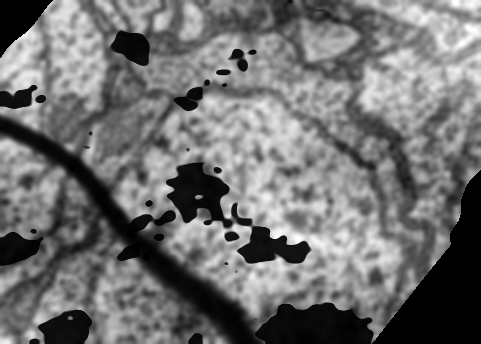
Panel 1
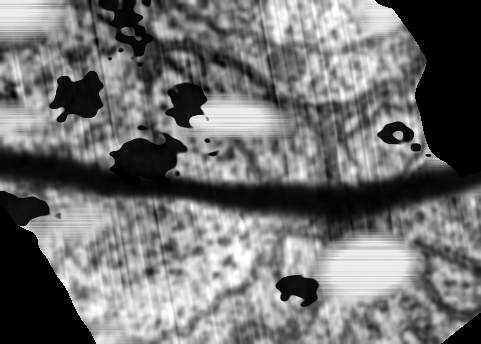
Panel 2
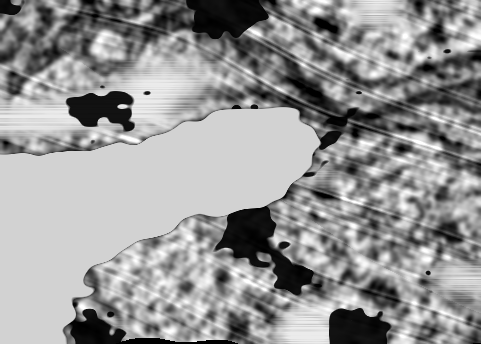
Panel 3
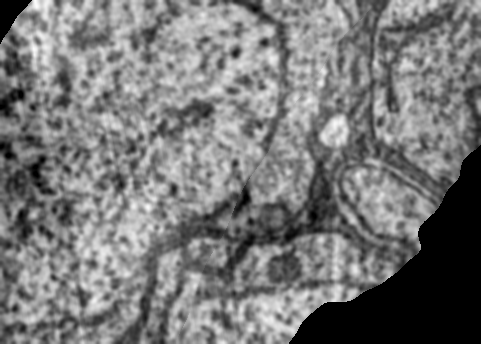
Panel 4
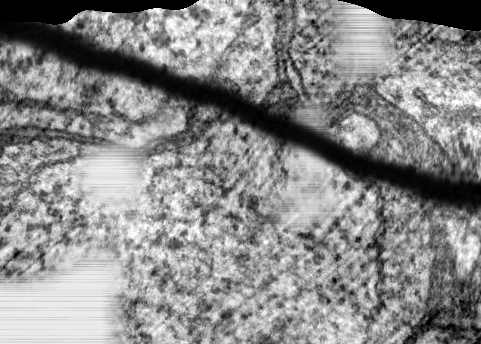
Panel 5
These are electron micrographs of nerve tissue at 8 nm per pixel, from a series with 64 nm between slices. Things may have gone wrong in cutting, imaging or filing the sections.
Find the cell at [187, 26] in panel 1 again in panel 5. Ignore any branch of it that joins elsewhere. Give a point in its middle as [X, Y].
[357, 131]

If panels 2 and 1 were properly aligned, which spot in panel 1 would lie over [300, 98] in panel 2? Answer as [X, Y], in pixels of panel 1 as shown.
[103, 84]

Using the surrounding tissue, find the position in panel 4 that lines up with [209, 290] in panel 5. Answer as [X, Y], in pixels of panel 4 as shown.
[92, 110]

